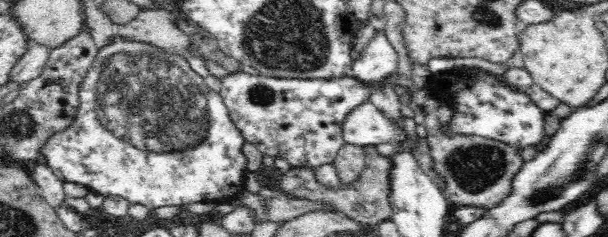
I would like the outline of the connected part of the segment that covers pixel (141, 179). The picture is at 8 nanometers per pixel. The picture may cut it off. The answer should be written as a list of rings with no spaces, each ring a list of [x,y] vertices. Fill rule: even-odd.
[[[120,37],[115,38],[113,44],[105,46],[98,51],[98,55],[89,68],[87,76],[79,84],[80,106],[77,108],[77,118],[71,126],[67,126],[63,132],[55,133],[43,144],[45,163],[55,173],[55,176],[65,182],[79,183],[87,189],[103,196],[121,196],[131,204],[143,204],[153,210],[160,206],[185,205],[192,202],[231,203],[241,199],[245,191],[245,174],[247,174],[247,158],[243,154],[245,137],[239,132],[237,125],[233,123],[229,109],[226,107],[220,93],[207,87],[204,79],[189,66],[189,63],[181,55],[169,54],[159,50],[156,46],[149,46],[141,42],[123,42]]]

